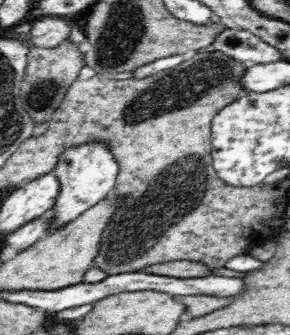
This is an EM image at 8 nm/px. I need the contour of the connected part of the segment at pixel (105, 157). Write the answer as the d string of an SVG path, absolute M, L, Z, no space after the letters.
M89 140L78 146L66 147L59 156L57 167L53 168L53 174L58 178L61 186L56 205L48 214L51 215L52 227L49 233L65 227L67 223L71 223L77 219L78 215L87 211L107 199L109 192L116 187L116 180L120 171L119 165L115 161L115 157L111 154L109 146L105 142L97 142Z

